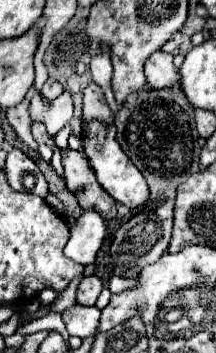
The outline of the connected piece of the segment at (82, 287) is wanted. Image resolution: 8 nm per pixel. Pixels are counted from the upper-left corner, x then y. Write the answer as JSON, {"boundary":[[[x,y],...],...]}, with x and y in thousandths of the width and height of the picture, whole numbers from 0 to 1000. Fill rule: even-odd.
{"boundary":[[[412,779],[412,785],[375,790],[375,802],[366,802],[366,813],[356,813],[347,858],[356,858],[356,864],[384,864],[384,870],[440,864],[440,853],[449,853],[468,819],[477,819],[477,802],[468,802],[458,785]]]}

